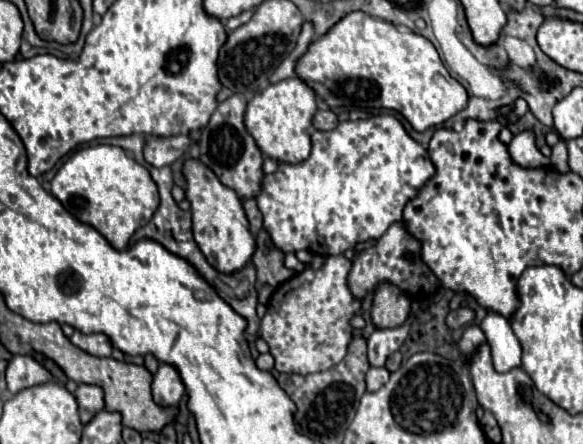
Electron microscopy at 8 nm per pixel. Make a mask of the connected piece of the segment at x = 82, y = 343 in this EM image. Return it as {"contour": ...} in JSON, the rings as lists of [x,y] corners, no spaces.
{"contour":[[[73,332],[73,336],[69,338],[79,350],[91,354],[91,356],[97,356],[97,358],[103,358],[103,356],[111,356],[111,342],[105,334],[81,334],[81,332]]]}

